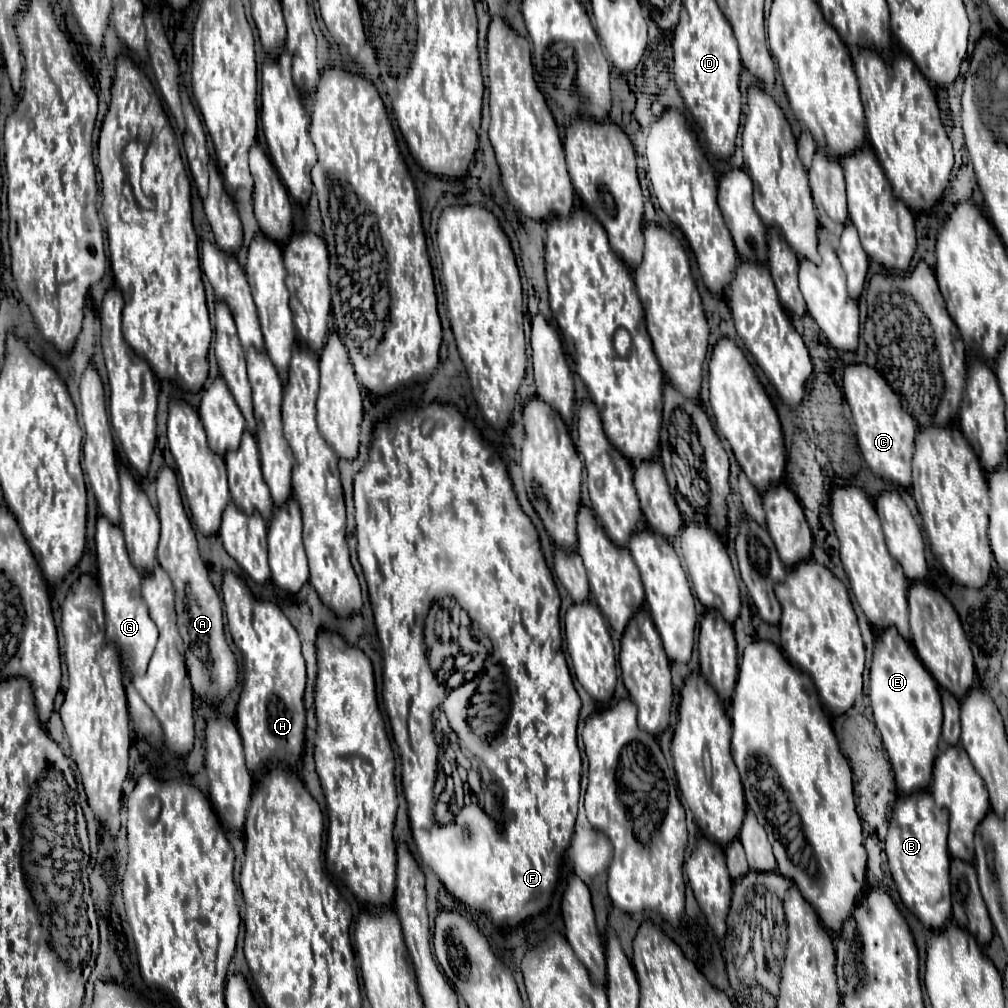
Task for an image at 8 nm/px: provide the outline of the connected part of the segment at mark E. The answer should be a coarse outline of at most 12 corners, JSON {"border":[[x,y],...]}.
{"border":[[889,627],[869,697],[897,789],[927,789],[941,737],[935,679]]}

